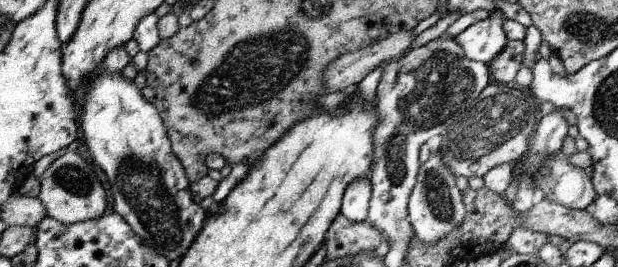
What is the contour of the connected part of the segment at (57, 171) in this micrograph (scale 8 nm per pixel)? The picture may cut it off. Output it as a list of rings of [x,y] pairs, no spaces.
[[[75,151],[67,152],[57,158],[44,172],[40,178],[38,199],[45,207],[46,216],[66,225],[101,218],[107,208],[105,190],[95,170]]]

